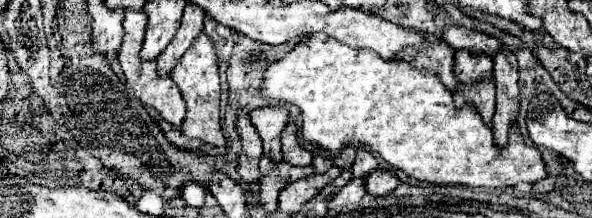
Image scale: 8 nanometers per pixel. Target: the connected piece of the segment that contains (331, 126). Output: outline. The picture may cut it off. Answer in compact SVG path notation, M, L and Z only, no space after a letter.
M324 33L310 35L296 45L288 57L272 63L264 71L262 95L270 105L296 105L302 115L302 137L320 145L324 151L338 155L348 145L366 149L382 155L392 167L402 169L418 181L466 187L512 187L516 183L536 183L548 177L540 151L524 143L516 123L510 129L508 145L496 147L492 129L482 121L480 113L470 103L456 109L452 93L436 73L416 69L400 57L386 61L370 49L352 49Z

